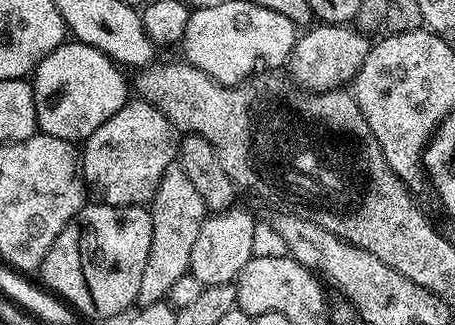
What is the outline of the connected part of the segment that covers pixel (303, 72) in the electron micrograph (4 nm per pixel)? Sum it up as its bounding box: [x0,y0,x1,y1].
[287,23,371,92]

